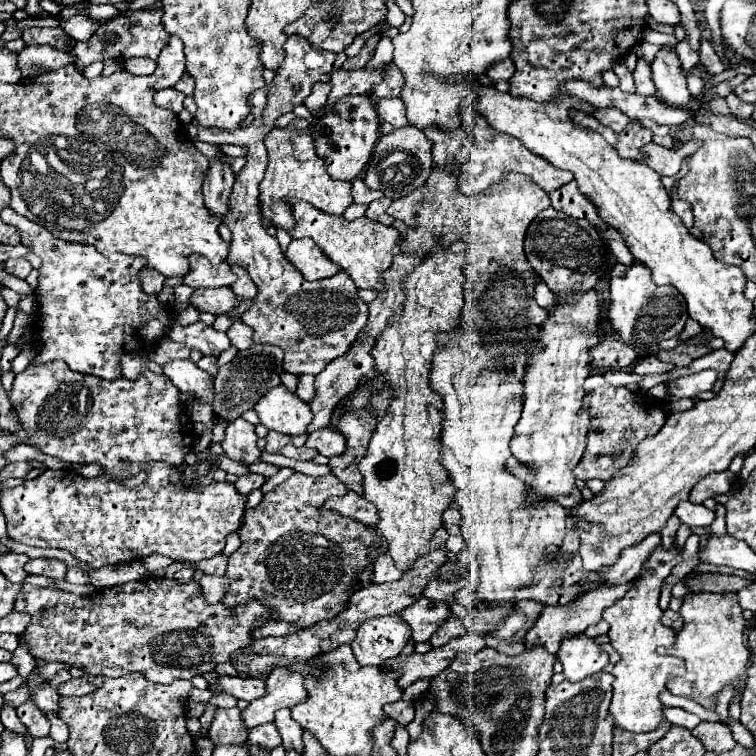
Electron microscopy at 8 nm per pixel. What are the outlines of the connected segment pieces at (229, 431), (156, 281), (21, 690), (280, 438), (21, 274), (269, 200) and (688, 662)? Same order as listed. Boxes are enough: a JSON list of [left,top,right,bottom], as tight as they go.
[[223,418,261,464],[141,268,165,294],[3,676,30,708],[265,430,291,454],[5,258,31,278],[259,118,353,232],[667,592,749,712]]

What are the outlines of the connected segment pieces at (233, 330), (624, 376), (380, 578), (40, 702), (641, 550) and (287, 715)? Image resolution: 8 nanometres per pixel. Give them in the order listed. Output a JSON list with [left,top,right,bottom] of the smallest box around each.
[[227,320,253,350],[607,372,651,386],[373,554,403,584],[33,684,59,714],[601,532,661,584],[275,710,303,754]]

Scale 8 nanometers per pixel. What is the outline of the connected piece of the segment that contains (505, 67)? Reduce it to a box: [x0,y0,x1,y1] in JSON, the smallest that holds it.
[487,58,515,82]

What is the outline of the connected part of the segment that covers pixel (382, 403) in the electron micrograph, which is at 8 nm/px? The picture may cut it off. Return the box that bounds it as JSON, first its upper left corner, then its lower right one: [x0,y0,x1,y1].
[329,376,393,492]

